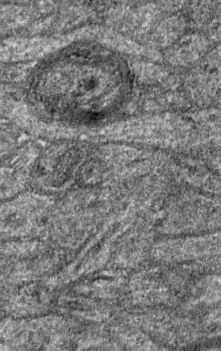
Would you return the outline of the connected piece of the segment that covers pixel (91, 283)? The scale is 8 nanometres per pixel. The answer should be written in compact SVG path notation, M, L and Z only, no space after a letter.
M114 266L103 269L73 283L69 290L81 296L107 302L120 301L128 282L128 273Z

